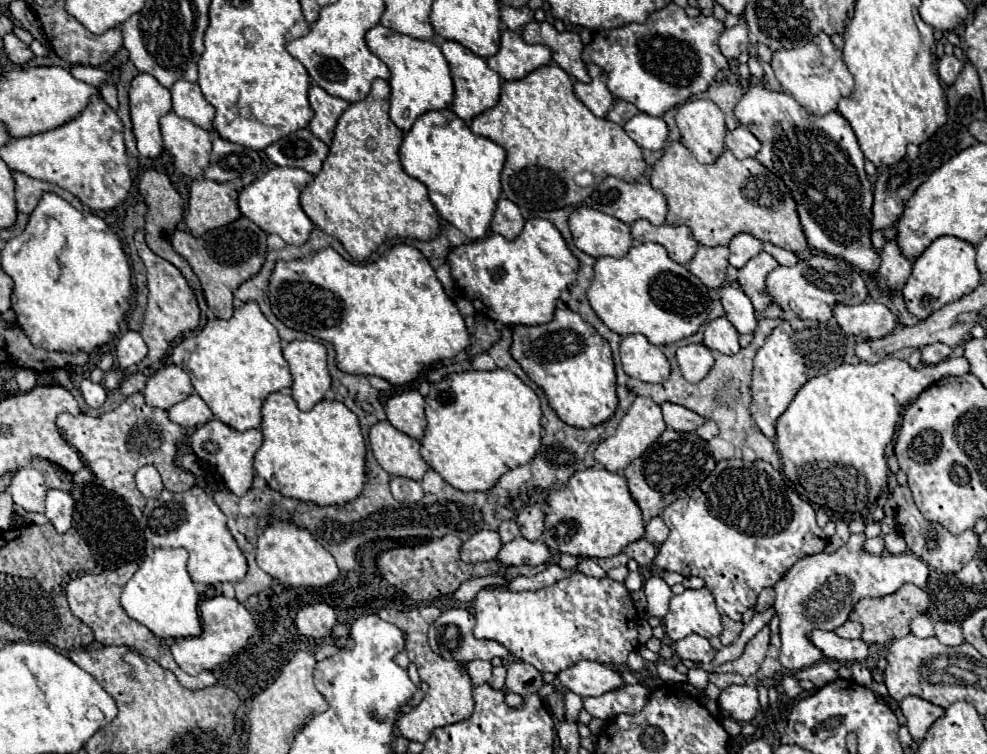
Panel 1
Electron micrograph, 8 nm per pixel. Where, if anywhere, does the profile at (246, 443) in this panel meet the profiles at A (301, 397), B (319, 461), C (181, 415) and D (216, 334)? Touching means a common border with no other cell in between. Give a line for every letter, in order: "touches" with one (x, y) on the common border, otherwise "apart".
A: apart
B: touches (257, 451)
C: touches (203, 424)
D: touches (233, 427)

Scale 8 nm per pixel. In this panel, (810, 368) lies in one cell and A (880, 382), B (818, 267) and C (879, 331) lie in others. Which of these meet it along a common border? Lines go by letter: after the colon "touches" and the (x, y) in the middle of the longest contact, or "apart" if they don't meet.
A: touches (797, 392)
B: touches (810, 319)
C: touches (840, 326)

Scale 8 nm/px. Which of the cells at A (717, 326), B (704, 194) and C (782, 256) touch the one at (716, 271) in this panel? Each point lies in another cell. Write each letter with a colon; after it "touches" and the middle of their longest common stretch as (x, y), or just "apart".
A: apart
B: touches (714, 245)
C: apart

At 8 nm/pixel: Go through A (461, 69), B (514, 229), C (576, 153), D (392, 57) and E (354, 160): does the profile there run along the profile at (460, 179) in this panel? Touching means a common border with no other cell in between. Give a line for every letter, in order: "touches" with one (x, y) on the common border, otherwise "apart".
A: touches (458, 115)
B: touches (494, 213)
C: touches (495, 143)
D: touches (425, 113)
E: touches (417, 179)

